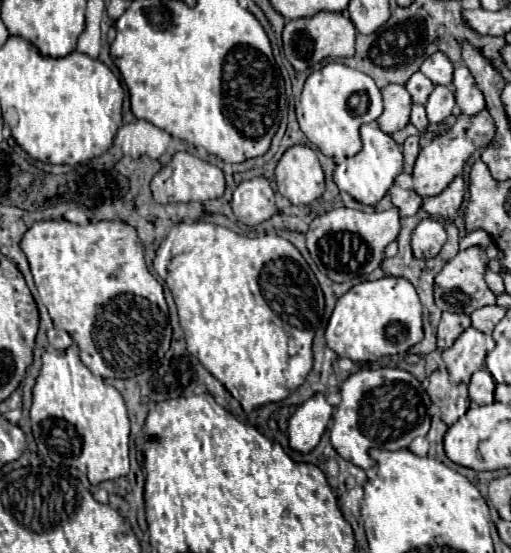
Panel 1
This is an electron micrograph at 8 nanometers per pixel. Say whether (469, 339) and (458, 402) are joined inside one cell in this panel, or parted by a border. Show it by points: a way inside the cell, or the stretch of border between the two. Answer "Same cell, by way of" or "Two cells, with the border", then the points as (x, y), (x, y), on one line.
Two cells, with the border (442, 366), (444, 366), (445, 369), (447, 369), (450, 382), (453, 385), (459, 385), (461, 383), (468, 385)

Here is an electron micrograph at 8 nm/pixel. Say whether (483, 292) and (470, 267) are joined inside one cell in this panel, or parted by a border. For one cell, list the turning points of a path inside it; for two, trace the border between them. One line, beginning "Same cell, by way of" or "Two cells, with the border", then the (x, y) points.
Same cell, by way of (476, 280)

